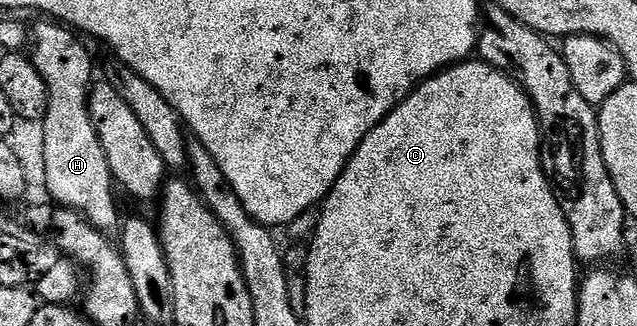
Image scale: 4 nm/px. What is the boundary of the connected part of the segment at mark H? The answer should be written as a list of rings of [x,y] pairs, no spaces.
[[[38,19],[30,29],[32,48],[28,56],[36,71],[44,75],[48,87],[48,111],[41,121],[44,127],[44,160],[47,172],[45,192],[49,200],[76,211],[96,231],[111,239],[120,232],[118,203],[114,199],[116,182],[110,174],[108,159],[104,159],[104,147],[100,147],[100,135],[92,123],[88,111],[90,86],[94,73],[94,61],[86,45],[73,28],[53,19]]]

